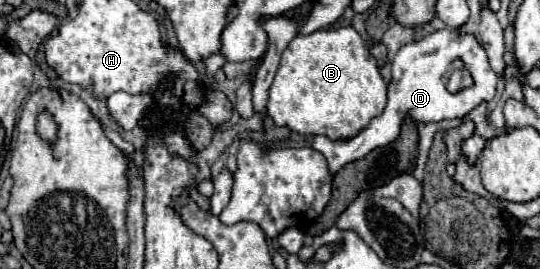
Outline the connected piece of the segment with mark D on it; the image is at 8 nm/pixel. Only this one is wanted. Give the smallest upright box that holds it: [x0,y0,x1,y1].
[312,29,498,175]

